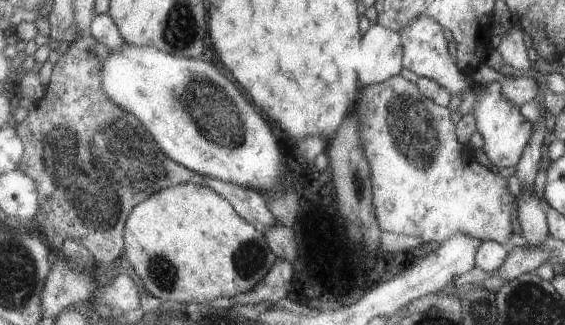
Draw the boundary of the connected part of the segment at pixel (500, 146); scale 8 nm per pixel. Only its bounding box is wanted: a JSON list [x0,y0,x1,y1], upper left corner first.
[457,81,535,168]

